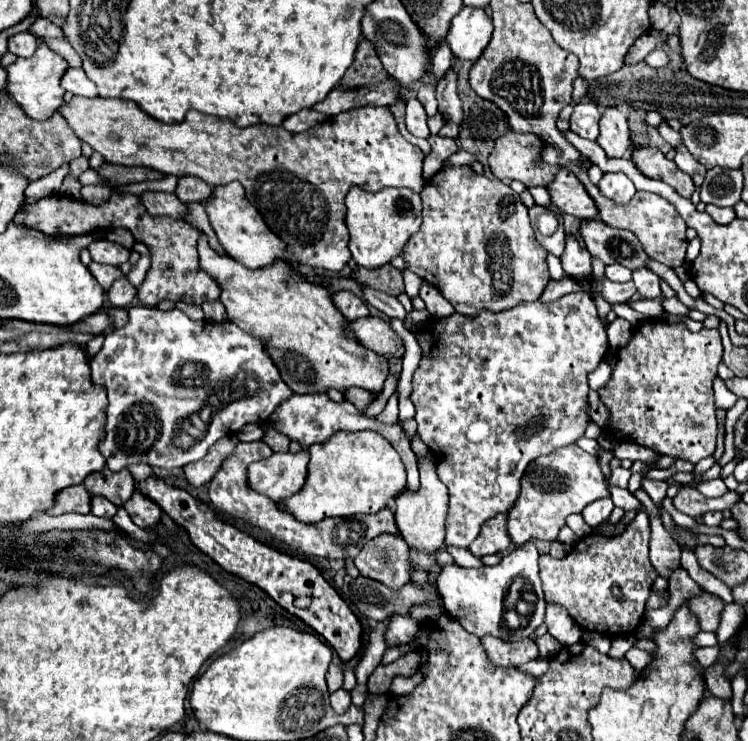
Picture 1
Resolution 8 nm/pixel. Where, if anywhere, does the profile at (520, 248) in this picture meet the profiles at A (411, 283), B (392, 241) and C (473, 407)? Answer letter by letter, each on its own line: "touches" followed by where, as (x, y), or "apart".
A: touches (416, 274)
B: touches (420, 223)
C: touches (494, 310)

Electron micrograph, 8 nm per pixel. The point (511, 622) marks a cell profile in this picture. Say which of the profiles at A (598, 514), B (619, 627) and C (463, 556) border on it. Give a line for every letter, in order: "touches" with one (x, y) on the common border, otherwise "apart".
A: apart
B: touches (540, 580)
C: touches (467, 567)

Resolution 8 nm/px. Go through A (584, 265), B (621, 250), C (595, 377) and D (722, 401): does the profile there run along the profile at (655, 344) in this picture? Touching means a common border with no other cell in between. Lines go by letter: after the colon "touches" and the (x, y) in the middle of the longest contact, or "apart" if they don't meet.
A: apart
B: apart
C: touches (607, 382)
D: touches (713, 392)

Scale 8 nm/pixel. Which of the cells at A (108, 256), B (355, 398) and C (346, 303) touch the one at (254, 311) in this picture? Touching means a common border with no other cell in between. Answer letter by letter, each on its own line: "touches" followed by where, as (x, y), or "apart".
A: apart
B: touches (361, 387)
C: touches (337, 308)

